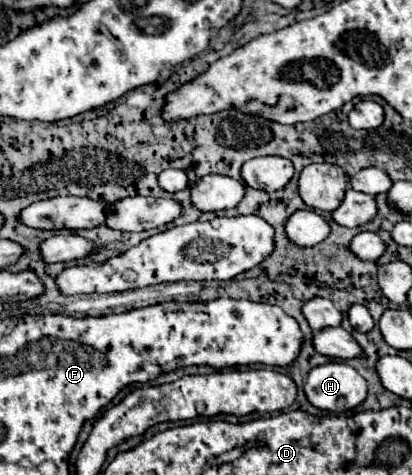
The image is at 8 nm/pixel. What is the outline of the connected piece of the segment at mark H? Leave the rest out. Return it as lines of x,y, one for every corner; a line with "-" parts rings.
326,363
310,369
304,393
314,407
340,413
366,399
366,381
348,363

